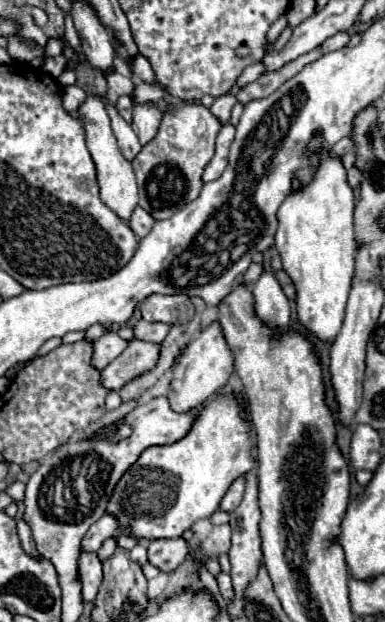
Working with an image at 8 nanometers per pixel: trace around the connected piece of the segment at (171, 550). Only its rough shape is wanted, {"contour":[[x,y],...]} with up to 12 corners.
{"contour":[[184,538],[148,544],[148,560],[162,572],[176,570],[188,556]]}

